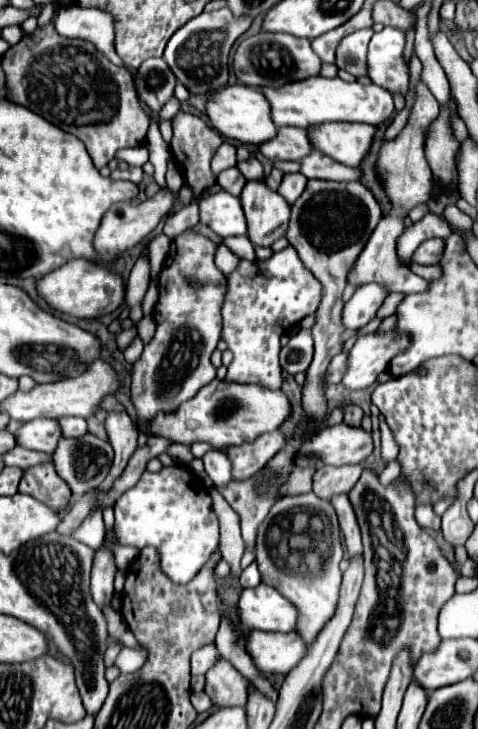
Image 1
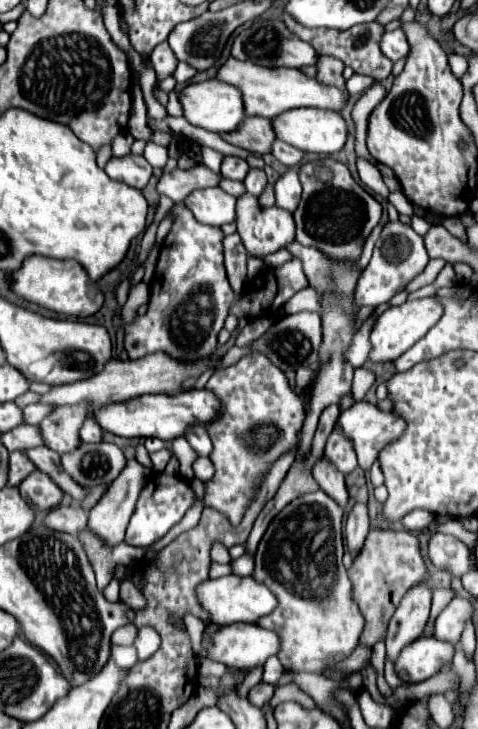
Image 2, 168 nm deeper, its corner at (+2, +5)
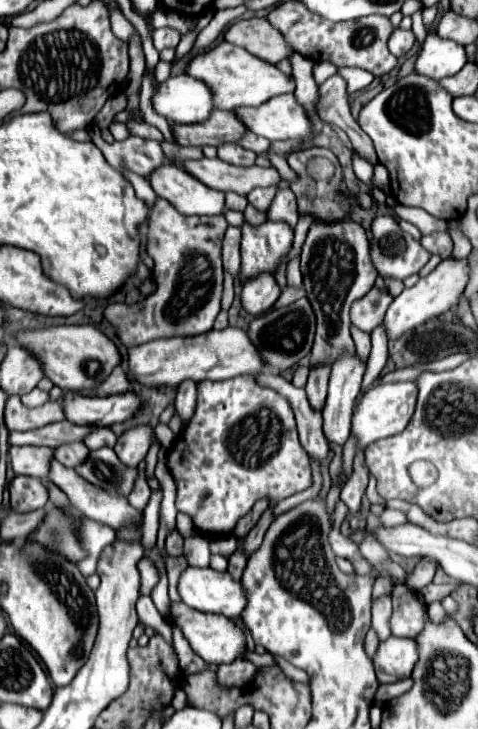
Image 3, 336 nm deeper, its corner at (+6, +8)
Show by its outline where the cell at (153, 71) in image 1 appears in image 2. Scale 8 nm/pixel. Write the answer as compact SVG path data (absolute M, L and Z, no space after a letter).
M168 42L158 44L158 48L152 50L150 60L152 60L152 68L156 70L158 80L164 80L166 76L174 74L176 64L178 64L178 58L176 58L176 54L172 52L172 48L168 46Z

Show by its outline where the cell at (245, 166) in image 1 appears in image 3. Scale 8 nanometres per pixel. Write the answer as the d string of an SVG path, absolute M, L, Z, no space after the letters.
M258 187L258 189L252 189L248 193L248 203L254 205L256 209L266 211L270 201L272 201L272 197L274 197L274 193L276 193L276 187Z

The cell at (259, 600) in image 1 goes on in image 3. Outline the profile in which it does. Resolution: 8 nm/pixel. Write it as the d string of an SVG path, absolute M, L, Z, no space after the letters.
M188 567L180 575L178 593L182 601L204 613L222 613L236 619L246 609L248 597L242 581L234 581L230 573L220 573L210 567Z

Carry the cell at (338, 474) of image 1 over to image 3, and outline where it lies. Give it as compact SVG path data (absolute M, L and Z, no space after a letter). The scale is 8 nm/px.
M342 355L332 365L328 399L322 411L324 435L330 443L344 445L350 437L350 417L356 405L356 397L362 387L364 365L354 357Z

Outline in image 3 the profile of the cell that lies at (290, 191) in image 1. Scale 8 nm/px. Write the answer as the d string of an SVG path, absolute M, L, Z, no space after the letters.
M290 187L276 191L276 195L268 207L268 217L272 221L286 221L290 227L296 227L298 209L296 209L296 197Z

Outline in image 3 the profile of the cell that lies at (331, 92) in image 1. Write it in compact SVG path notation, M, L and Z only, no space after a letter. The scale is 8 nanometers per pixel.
M222 41L218 47L210 49L208 53L196 55L186 69L188 75L206 81L206 85L214 93L216 109L230 109L236 111L238 107L258 107L266 103L270 97L278 97L284 93L294 93L294 81L284 75L276 65L262 61L250 55L246 49L236 47L228 41Z

